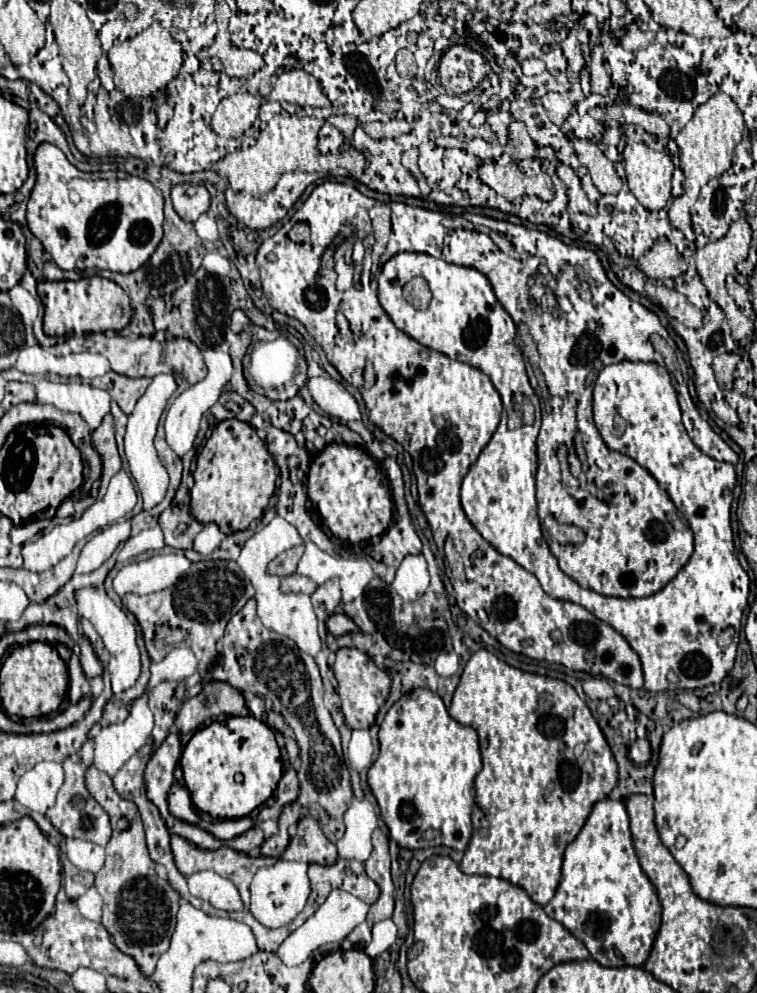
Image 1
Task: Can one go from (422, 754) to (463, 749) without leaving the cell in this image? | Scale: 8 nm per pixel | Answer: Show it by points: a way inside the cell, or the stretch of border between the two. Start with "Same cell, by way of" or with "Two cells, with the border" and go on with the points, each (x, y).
Same cell, by way of (428, 757)

